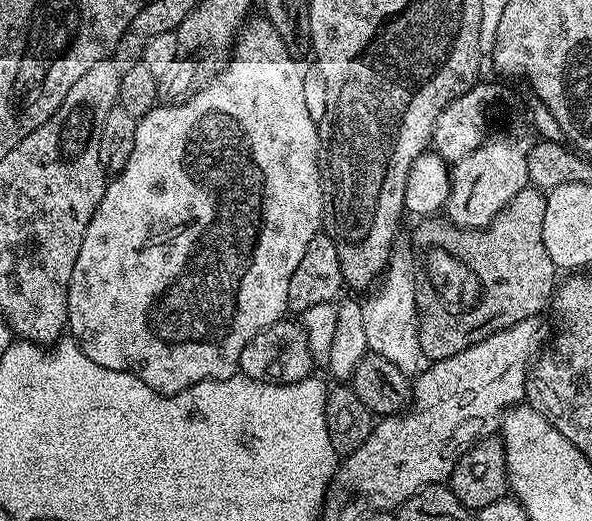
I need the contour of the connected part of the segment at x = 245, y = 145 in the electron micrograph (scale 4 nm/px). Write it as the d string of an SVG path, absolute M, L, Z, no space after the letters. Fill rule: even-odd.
M263 16L249 17L241 29L220 73L205 82L204 87L189 98L175 104L158 104L146 116L138 119L134 132L134 152L126 168L120 170L105 185L102 200L96 205L90 228L82 236L82 248L78 248L78 260L74 260L74 272L68 285L67 333L80 345L80 350L102 364L118 372L133 374L142 384L154 388L159 394L177 394L199 382L226 380L235 376L240 368L242 348L258 332L281 321L288 310L288 289L294 268L306 253L306 244L321 233L324 220L322 184L318 168L318 144L320 128L306 109L302 93L304 74L297 59L282 44L282 36L274 32Z

